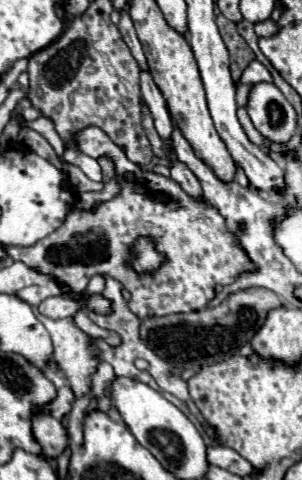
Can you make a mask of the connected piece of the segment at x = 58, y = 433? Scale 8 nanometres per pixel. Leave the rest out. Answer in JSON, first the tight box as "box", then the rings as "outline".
{"box":[34,414,70,458],"outline":[[[38,414],[34,416],[34,436],[42,444],[44,452],[50,458],[58,458],[60,452],[64,452],[70,444],[68,430],[60,424],[60,420],[52,418],[50,414]]]}

